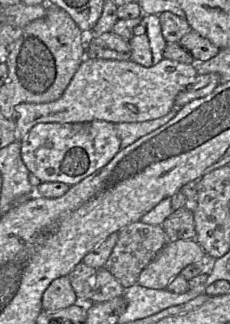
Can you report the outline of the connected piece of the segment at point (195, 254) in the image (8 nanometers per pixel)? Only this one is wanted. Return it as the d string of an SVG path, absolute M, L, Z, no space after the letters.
M196 239L168 242L142 270L137 284L150 289L166 289L186 266L209 262Z

